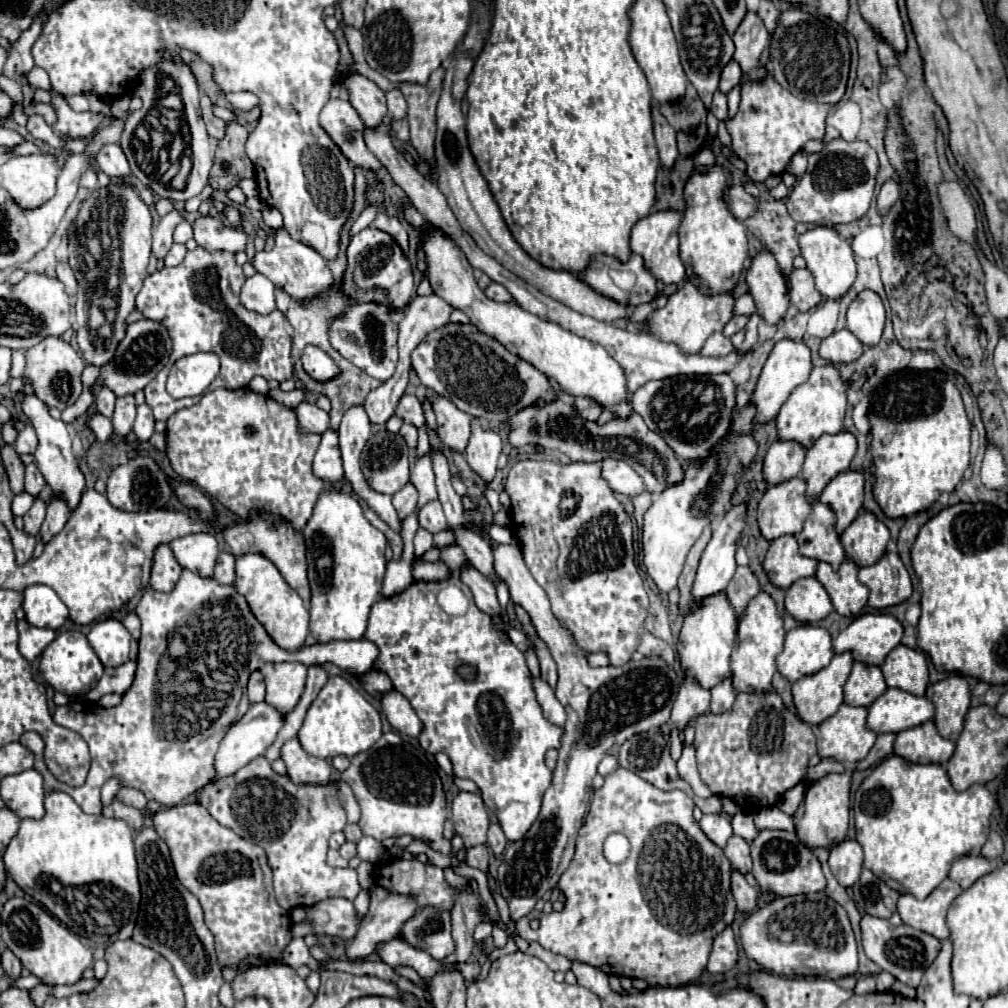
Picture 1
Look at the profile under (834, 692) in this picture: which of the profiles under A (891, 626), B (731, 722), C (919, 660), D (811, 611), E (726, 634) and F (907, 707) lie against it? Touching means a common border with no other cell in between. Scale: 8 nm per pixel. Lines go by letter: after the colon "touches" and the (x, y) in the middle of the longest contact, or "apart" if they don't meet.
A: touches (847, 650)
B: touches (805, 721)
C: apart
D: apart
E: apart
F: apart

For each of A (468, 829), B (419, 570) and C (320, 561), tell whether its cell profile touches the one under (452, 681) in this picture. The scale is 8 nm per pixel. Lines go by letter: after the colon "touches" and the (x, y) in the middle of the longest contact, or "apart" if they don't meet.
A: touches (484, 803)
B: touches (434, 580)
C: touches (368, 616)

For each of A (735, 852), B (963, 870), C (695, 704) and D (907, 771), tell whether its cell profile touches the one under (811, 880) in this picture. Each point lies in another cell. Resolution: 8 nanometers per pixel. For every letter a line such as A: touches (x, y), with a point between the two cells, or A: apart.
A: touches (750, 857)
B: apart
C: apart
D: apart

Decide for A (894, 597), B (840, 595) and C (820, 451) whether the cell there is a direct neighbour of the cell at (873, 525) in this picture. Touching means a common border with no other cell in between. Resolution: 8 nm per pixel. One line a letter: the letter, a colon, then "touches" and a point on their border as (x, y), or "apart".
A: touches (874, 563)
B: touches (853, 560)
C: apart

